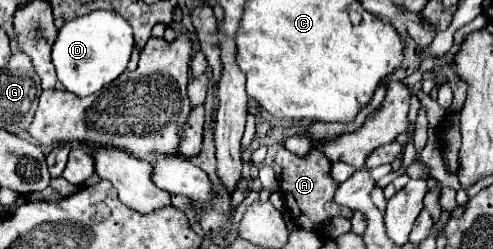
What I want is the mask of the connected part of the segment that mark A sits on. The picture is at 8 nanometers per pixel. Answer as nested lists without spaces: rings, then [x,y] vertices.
[[[313,147],[305,157],[299,157],[297,153],[289,153],[289,151],[279,151],[275,155],[275,161],[277,161],[277,165],[281,165],[281,187],[279,187],[281,195],[289,207],[289,211],[293,213],[295,221],[303,229],[317,231],[319,225],[323,225],[323,221],[333,215],[343,215],[343,217],[351,219],[353,211],[349,207],[339,207],[333,201],[337,183],[333,183],[333,179],[329,179],[331,161],[325,157],[325,153],[319,147]]]

